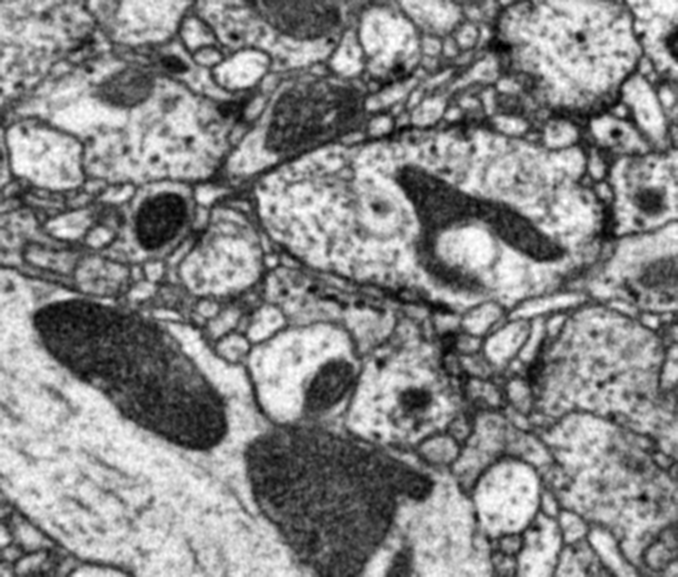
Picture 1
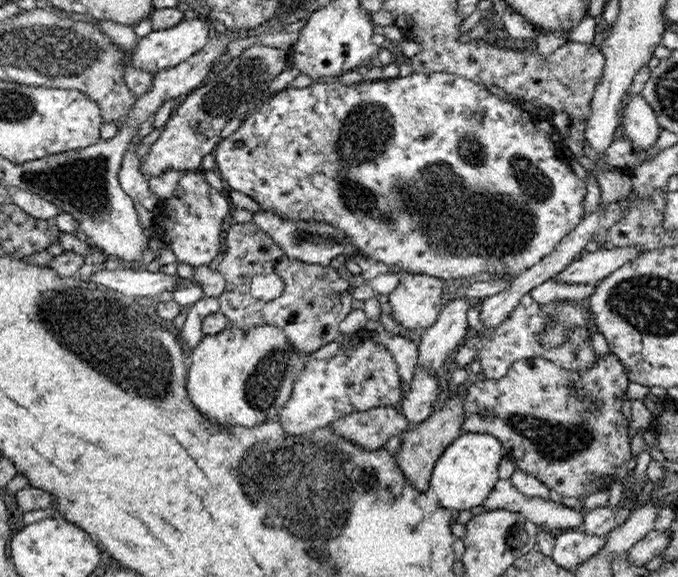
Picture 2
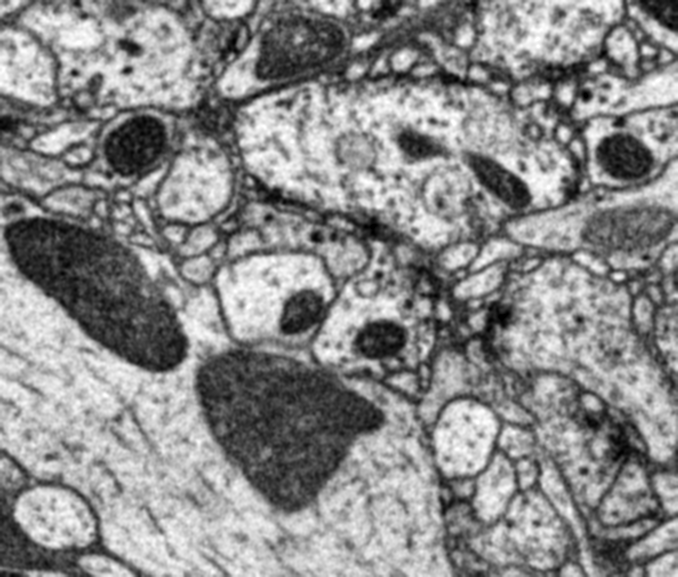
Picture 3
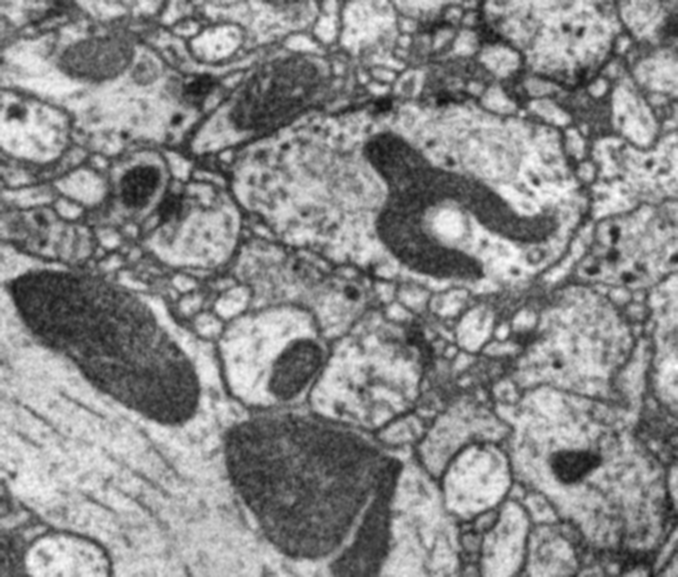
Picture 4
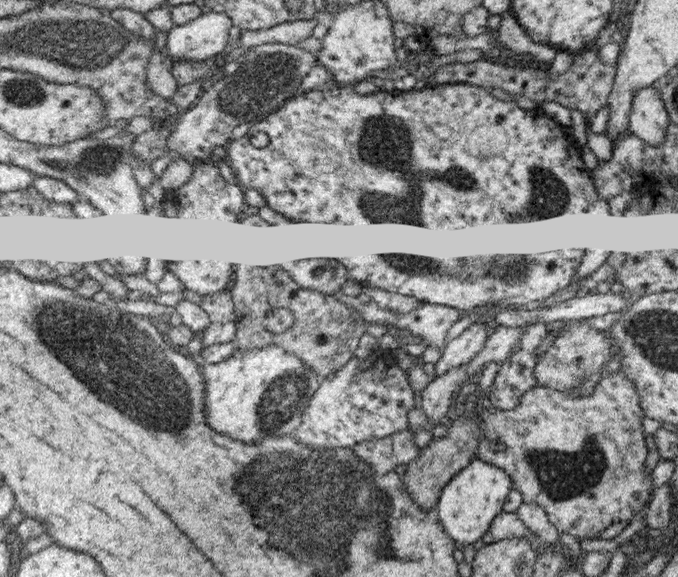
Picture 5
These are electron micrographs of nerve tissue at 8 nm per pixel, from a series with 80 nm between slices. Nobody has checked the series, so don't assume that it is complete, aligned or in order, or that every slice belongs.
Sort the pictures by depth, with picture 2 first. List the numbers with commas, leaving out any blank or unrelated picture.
2, 5, 4, 1, 3

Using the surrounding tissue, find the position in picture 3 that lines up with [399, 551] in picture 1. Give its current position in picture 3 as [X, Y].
[353, 489]

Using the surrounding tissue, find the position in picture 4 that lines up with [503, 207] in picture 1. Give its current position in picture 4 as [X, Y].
[479, 185]

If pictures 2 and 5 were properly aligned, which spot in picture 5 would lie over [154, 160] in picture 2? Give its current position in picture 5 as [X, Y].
[169, 151]

